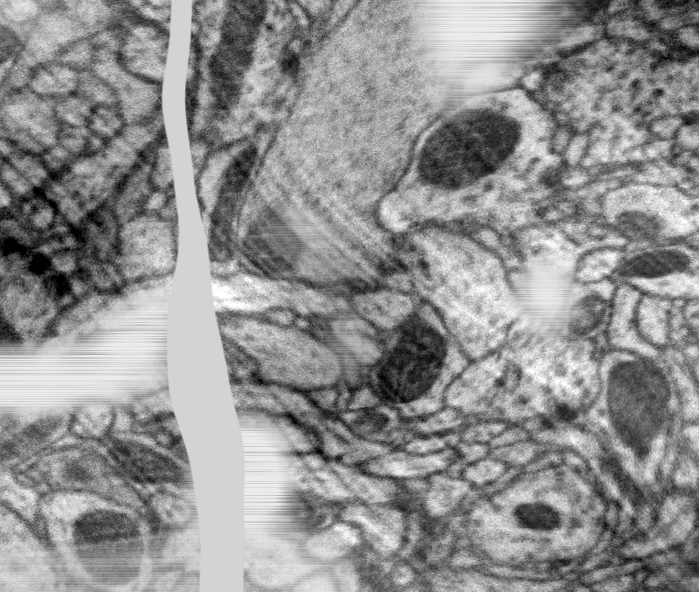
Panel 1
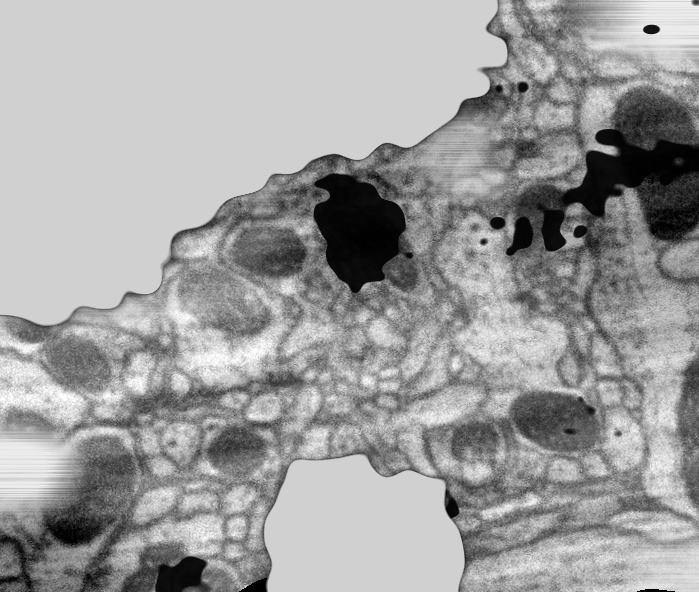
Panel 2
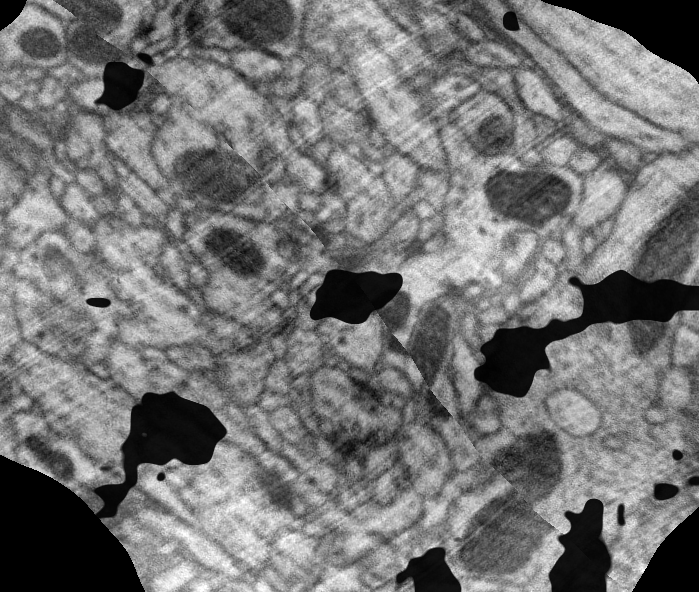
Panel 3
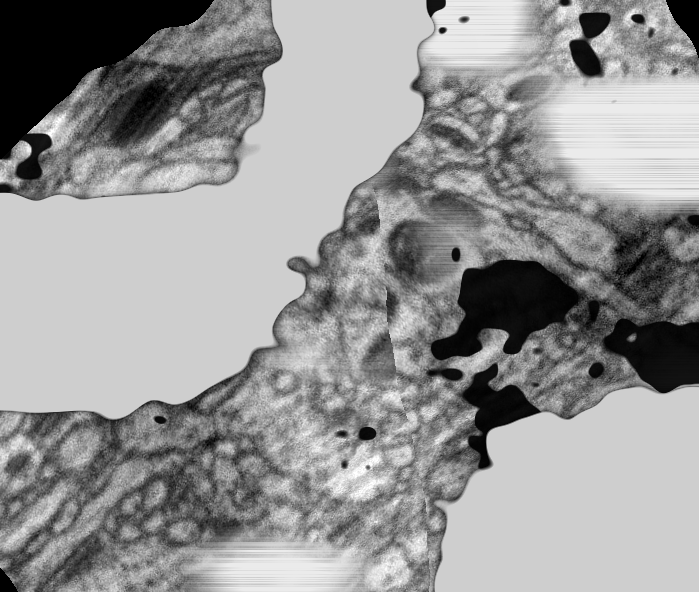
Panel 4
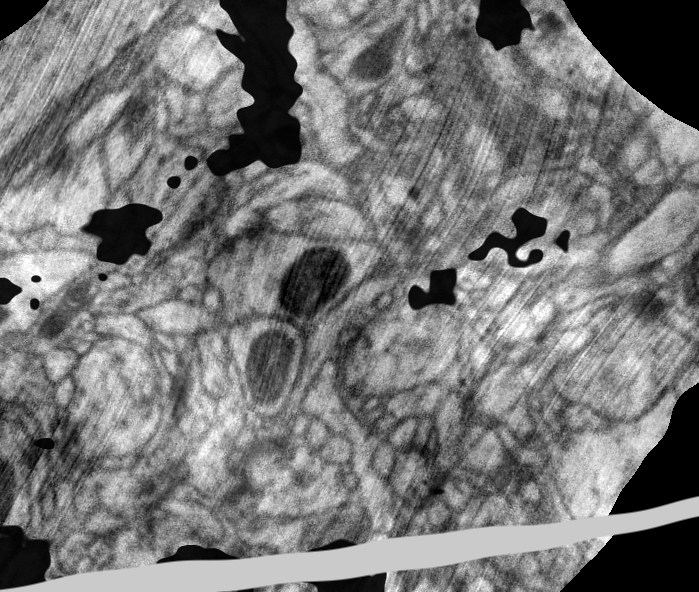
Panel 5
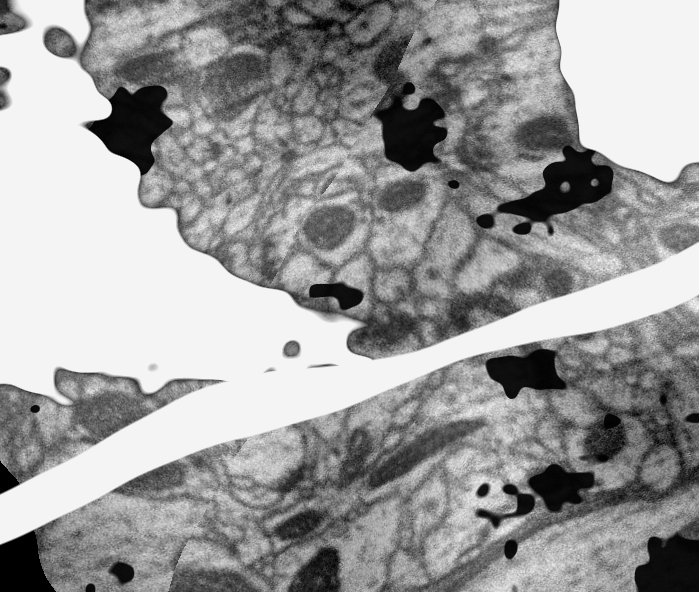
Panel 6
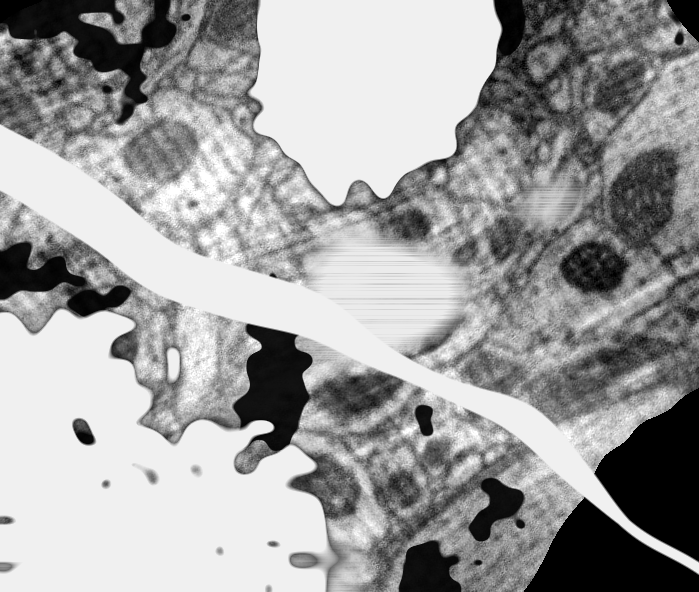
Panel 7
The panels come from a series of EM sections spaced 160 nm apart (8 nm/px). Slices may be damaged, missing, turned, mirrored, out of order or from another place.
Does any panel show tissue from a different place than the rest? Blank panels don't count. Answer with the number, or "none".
1

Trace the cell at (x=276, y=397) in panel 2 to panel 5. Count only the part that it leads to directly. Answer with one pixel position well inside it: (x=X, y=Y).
(x=61, y=360)

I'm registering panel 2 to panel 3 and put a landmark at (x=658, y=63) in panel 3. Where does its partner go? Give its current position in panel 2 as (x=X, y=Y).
(x=589, y=590)

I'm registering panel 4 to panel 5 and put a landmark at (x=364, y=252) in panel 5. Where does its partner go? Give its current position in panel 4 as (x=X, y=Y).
(x=481, y=240)

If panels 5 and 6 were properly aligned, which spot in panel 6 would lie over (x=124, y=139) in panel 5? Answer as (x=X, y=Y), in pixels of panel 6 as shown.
(x=520, y=473)

